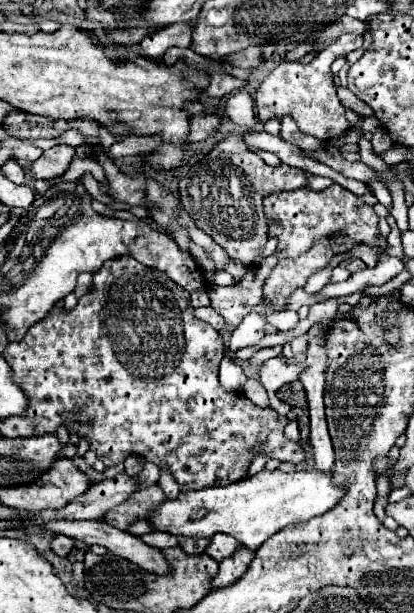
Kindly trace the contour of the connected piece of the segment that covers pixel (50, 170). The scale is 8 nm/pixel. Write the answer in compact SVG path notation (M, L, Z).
M53 146L45 150L39 160L33 162L31 172L35 178L41 178L41 180L55 178L55 176L61 176L69 168L73 158L75 158L73 146Z

